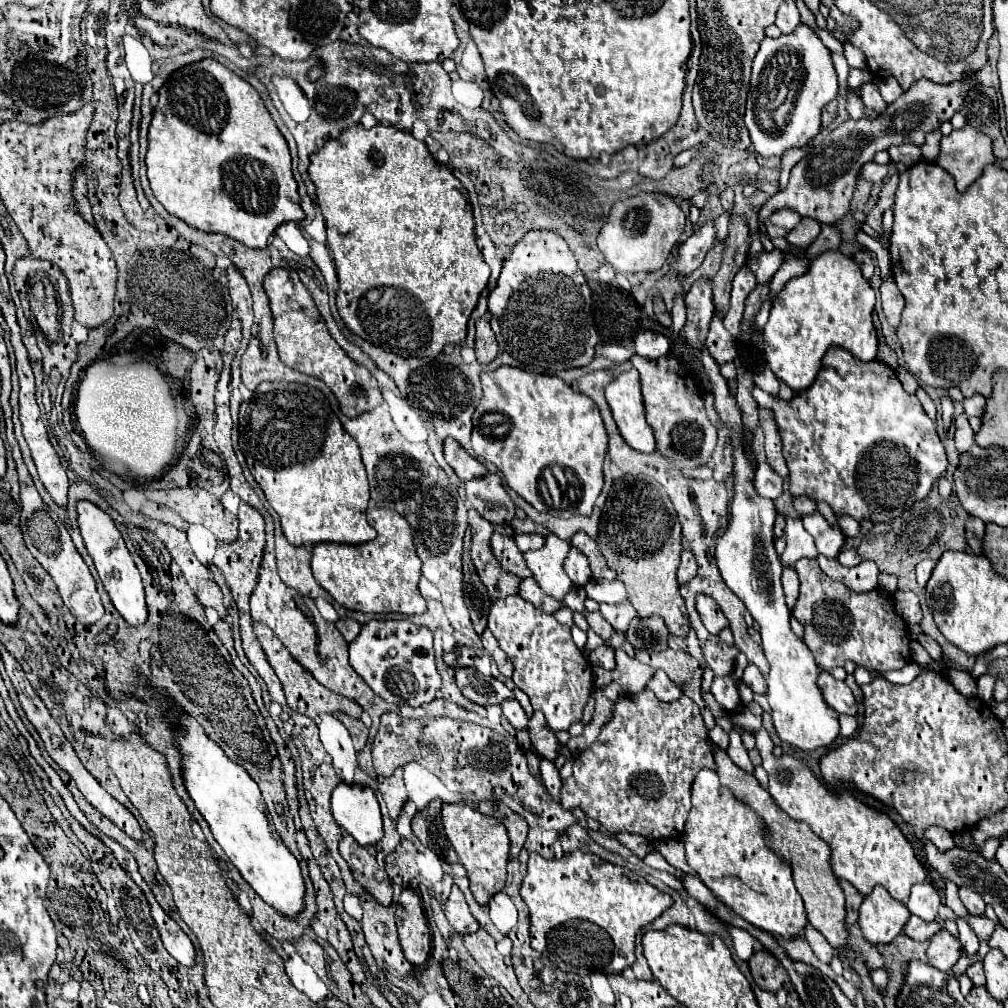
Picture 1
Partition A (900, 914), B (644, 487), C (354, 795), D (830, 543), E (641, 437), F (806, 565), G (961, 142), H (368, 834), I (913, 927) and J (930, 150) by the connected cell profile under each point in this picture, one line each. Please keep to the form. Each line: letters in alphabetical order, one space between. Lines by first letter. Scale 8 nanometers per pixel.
A
B
C H
D
E
F
G
I
J

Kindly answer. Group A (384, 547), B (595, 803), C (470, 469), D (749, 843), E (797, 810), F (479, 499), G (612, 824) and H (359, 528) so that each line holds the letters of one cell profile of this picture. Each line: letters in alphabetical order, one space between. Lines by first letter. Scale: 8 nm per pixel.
A
B G
C
D
E
F
H

